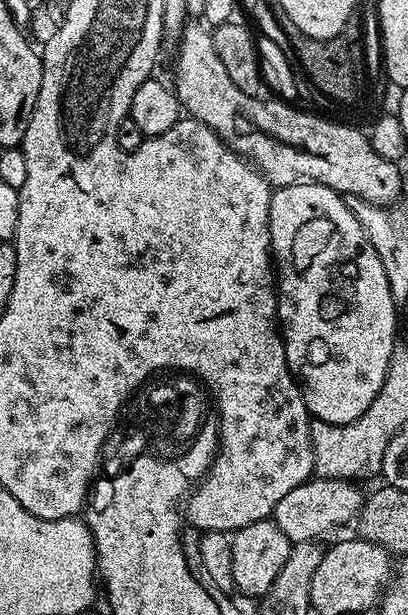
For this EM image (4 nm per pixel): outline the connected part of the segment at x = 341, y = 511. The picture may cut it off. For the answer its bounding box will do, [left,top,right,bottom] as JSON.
[272,477,364,544]

